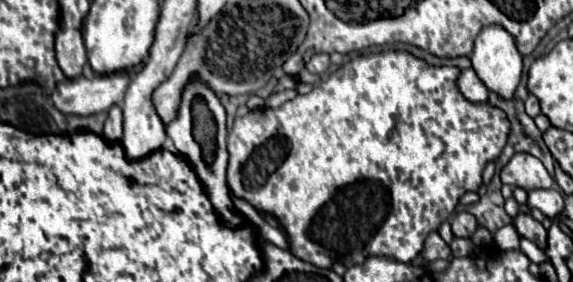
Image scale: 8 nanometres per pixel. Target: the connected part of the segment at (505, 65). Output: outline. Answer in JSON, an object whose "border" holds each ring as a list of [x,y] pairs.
{"border":[[[485,26],[477,40],[475,40],[475,48],[471,54],[471,64],[475,74],[479,76],[479,80],[485,84],[485,88],[489,92],[499,94],[505,100],[513,98],[513,92],[521,80],[521,70],[523,70],[523,58],[515,48],[515,40],[513,36],[509,36],[509,32],[505,32],[501,26]]]}

